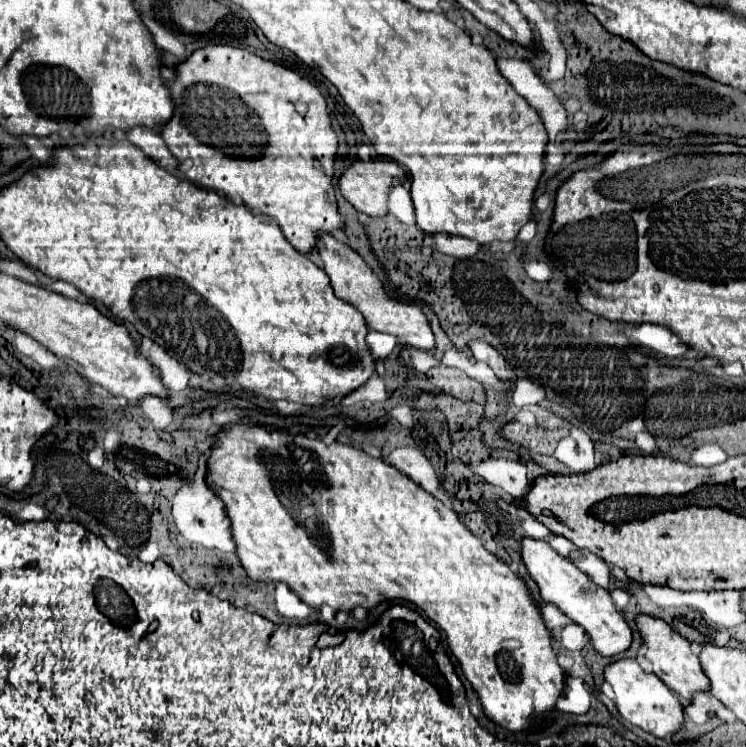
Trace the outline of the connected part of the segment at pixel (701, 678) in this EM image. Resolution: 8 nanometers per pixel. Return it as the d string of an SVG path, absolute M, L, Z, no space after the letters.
M638 614L636 616L636 628L638 628L638 634L642 638L642 644L646 648L646 658L652 664L652 672L668 688L676 690L684 702L688 702L694 692L706 690L710 686L708 684L708 678L706 678L706 674L704 674L704 670L700 666L698 656L690 650L688 640L682 638L676 630L672 630L664 620L654 618L654 616L648 616L648 614Z

